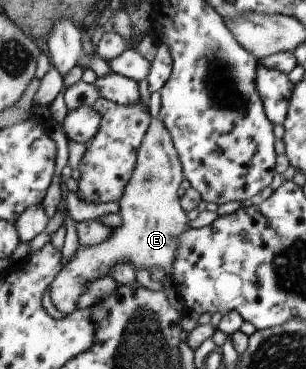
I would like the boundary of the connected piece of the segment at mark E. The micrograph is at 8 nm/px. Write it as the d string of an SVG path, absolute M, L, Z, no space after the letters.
M160 115L157 118L151 118L151 124L143 139L143 144L139 149L139 163L136 166L132 179L128 182L126 191L120 199L120 211L123 221L122 225L114 229L114 233L104 243L97 246L78 247L74 257L63 267L58 277L51 283L49 295L53 305L63 315L69 316L76 311L78 307L78 297L87 289L84 285L92 279L98 279L109 275L112 265L120 261L130 260L134 270L139 267L147 269L164 268L167 271L168 279L172 283L173 269L179 253L179 237L188 229L188 213L183 208L180 187L184 183L183 162L179 156L179 150L176 149L174 138L164 123Z

